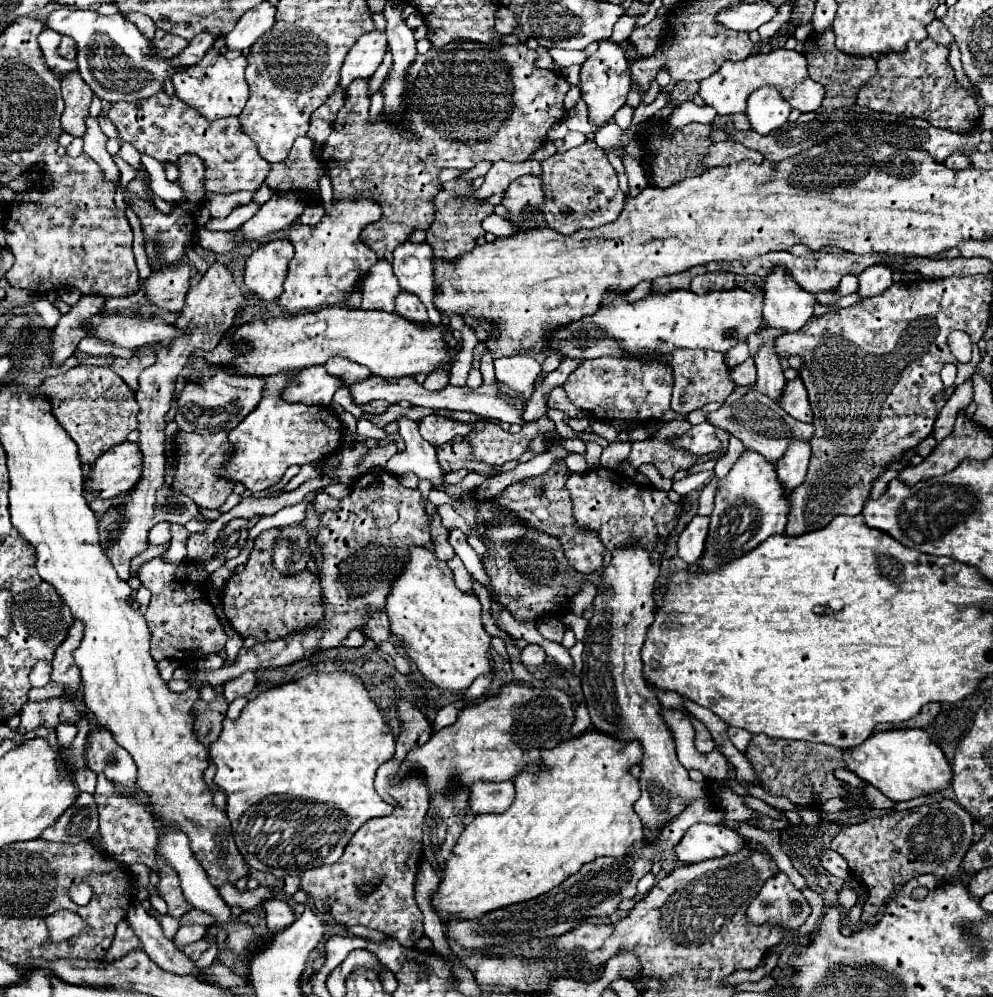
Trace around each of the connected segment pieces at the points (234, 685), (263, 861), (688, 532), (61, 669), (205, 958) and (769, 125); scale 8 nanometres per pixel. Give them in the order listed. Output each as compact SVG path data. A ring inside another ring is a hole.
M245 671L241 677L223 685L225 699L231 703L237 697L245 697L255 689L255 685L257 685L257 673L255 671Z
M343 671L313 673L313 675L307 675L299 681L285 683L285 685L279 685L279 687L271 687L271 689L259 693L253 701L249 701L245 705L245 709L241 711L239 719L235 719L235 721L225 719L219 739L215 743L211 743L211 747L209 747L209 759L217 767L215 785L221 787L223 793L227 795L227 815L231 819L235 843L237 843L241 855L245 857L245 861L249 863L249 867L257 869L257 871L263 871L263 873L271 873L275 877L285 877L285 875L299 875L307 869L315 869L315 867L321 867L325 863L335 863L343 855L343 849L347 847L349 839L355 835L355 831L365 821L369 821L373 817L391 815L393 807L389 807L377 795L377 791L373 787L377 767L389 759L389 745L395 745L395 737L391 735L389 725L385 723L385 719L379 713L377 705L371 701L369 691L359 681L359 677L355 677L353 673L347 673L347 671L345 673Z
M695 515L693 521L683 529L677 547L679 547L679 557L693 565L701 559L703 551L705 551L705 537L707 537L707 529L709 529L709 517L701 517Z
M75 621L73 627L69 629L69 637L61 643L61 647L55 651L55 659L53 659L53 673L51 673L51 681L57 683L65 683L65 691L69 695L75 695L81 683L81 673L79 667L75 665L73 659L73 651L79 647L83 639L83 623Z
M205 935L205 938L209 941L209 948L202 954L200 959L195 962L195 965L199 969L205 969L205 967L208 967L213 963L218 955L218 944L216 937L209 938L207 935Z
M759 87L751 93L747 101L747 117L751 129L767 135L773 129L781 127L791 113L791 105L783 99L777 87Z

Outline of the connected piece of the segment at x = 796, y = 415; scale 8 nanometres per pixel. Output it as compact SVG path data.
M799 377L785 383L779 403L793 419L803 421L803 423L811 423L811 407L809 407L807 391L805 391L805 385L801 383Z

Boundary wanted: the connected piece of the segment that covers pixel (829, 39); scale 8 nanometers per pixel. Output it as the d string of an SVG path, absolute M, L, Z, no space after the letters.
M827 27L823 33L811 33L805 39L805 49L803 55L807 59L807 71L809 77L817 83L821 83L825 87L825 99L823 99L823 107L833 111L839 107L849 107L855 103L857 99L857 91L863 83L869 81L869 77L875 75L877 63L873 57L855 57L855 55L847 55L841 49L835 47L835 35L833 29Z

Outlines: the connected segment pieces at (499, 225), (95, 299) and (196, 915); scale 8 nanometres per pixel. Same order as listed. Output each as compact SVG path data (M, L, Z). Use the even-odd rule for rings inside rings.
M495 213L489 215L485 221L483 221L483 229L487 233L493 233L495 237L511 237L517 233L517 227L511 223L511 221L505 221L501 217L497 217Z
M91 293L81 295L79 303L71 307L67 315L63 315L53 331L53 355L55 363L65 363L77 349L83 337L89 337L87 327L91 325L91 317L103 313L105 297Z
M189 911L185 917L181 917L181 925L185 925L185 923L199 923L203 927L211 927L211 925L215 925L215 919L205 911Z

